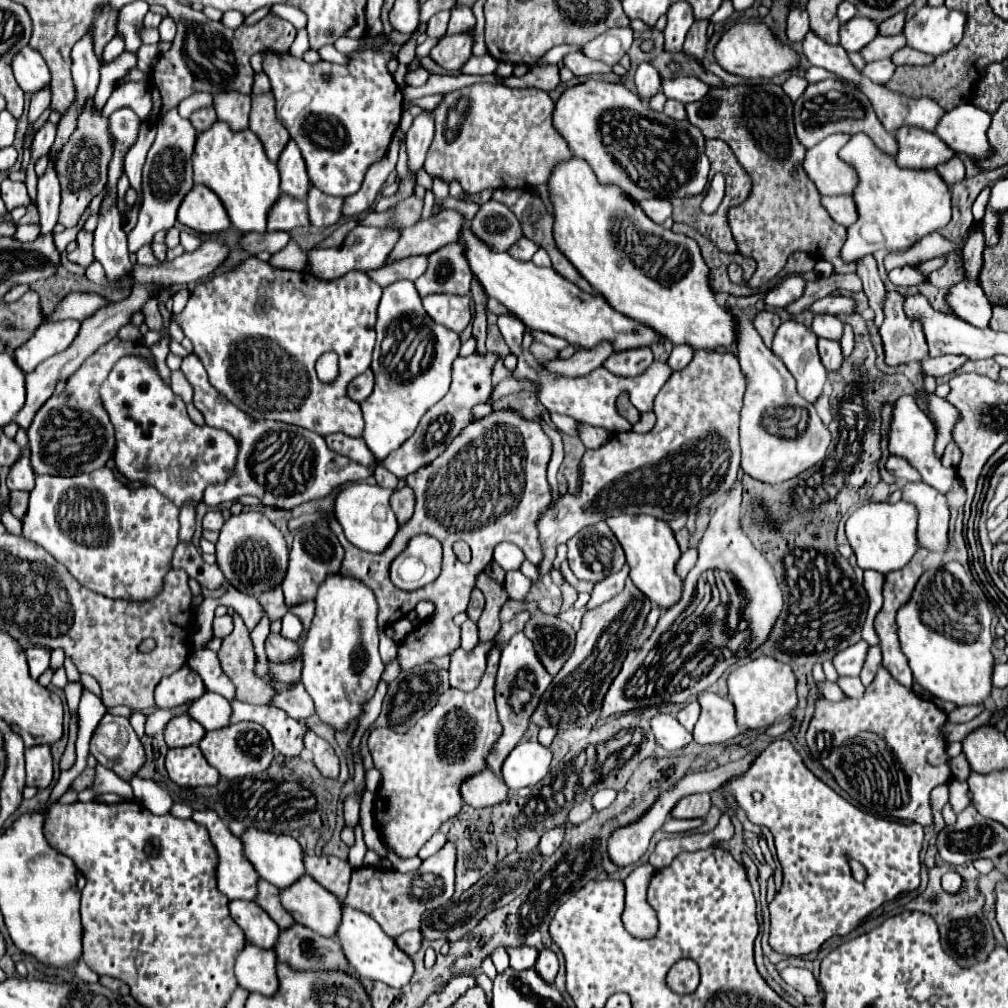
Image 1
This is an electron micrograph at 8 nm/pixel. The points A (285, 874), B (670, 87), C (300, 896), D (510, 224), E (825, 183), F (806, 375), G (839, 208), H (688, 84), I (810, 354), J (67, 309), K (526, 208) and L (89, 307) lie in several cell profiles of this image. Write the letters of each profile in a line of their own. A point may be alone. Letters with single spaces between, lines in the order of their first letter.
A
B H
C
D
E
F I
G
J L
K

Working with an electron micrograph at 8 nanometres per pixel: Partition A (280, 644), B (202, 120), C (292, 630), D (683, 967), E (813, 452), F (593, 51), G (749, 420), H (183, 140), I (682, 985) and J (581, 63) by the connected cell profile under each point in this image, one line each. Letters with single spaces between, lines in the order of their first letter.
A
B
C
D I
E G
F
H
J

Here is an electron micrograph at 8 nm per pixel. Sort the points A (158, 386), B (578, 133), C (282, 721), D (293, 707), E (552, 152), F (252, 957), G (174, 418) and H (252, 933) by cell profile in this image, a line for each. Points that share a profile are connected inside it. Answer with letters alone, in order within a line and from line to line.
A G
B
C
D
E
F
H

